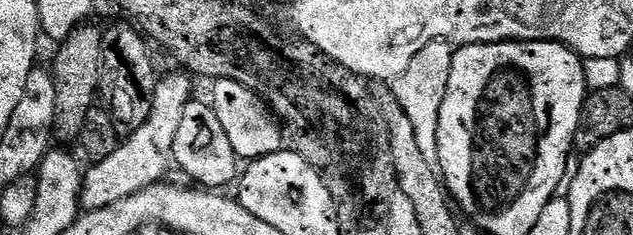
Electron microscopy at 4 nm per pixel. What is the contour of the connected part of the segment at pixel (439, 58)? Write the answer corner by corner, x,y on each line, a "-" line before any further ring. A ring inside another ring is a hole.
434,40
429,42
429,46
421,46
421,50
417,50
417,54
413,54
413,62
409,62
409,66
405,66
405,74
401,74
393,81
395,97
413,126
417,146
421,149
421,154
425,154
425,162
434,165
438,165
439,162
437,154
439,111
441,102
445,102
445,90
454,57
455,48
449,41

